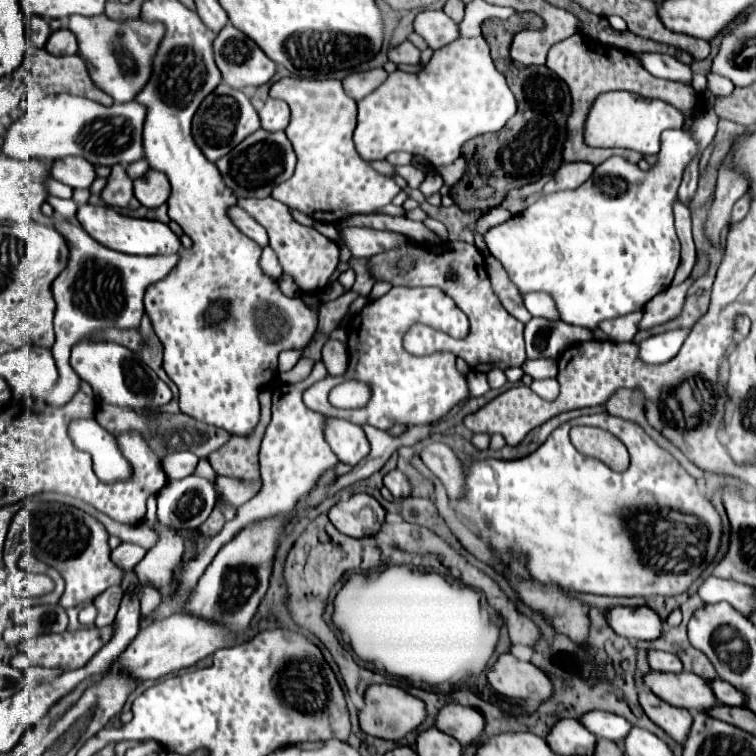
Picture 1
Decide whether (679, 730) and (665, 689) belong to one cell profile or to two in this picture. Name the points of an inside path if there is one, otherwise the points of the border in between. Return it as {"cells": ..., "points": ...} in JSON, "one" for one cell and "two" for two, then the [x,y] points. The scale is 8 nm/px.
{"cells":"two","points":[[648,689],[655,696],[661,698],[663,702],[693,712]]}

